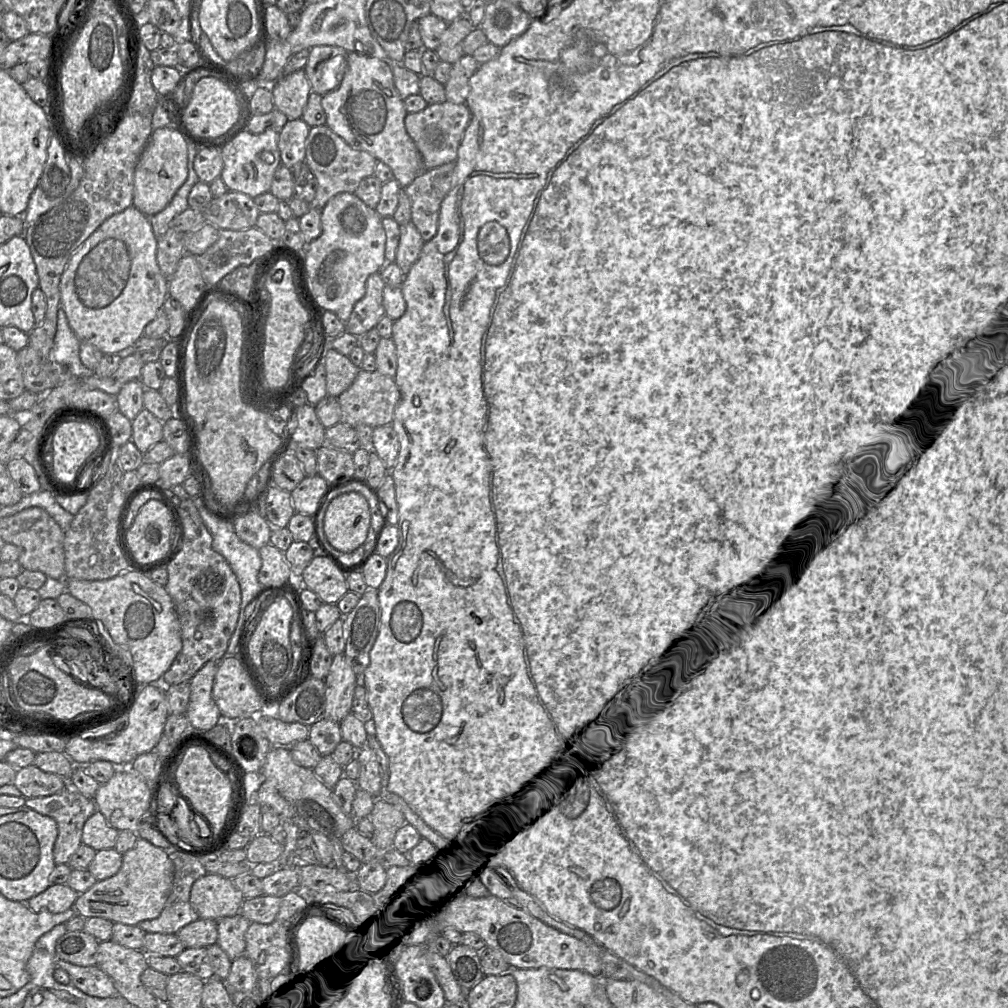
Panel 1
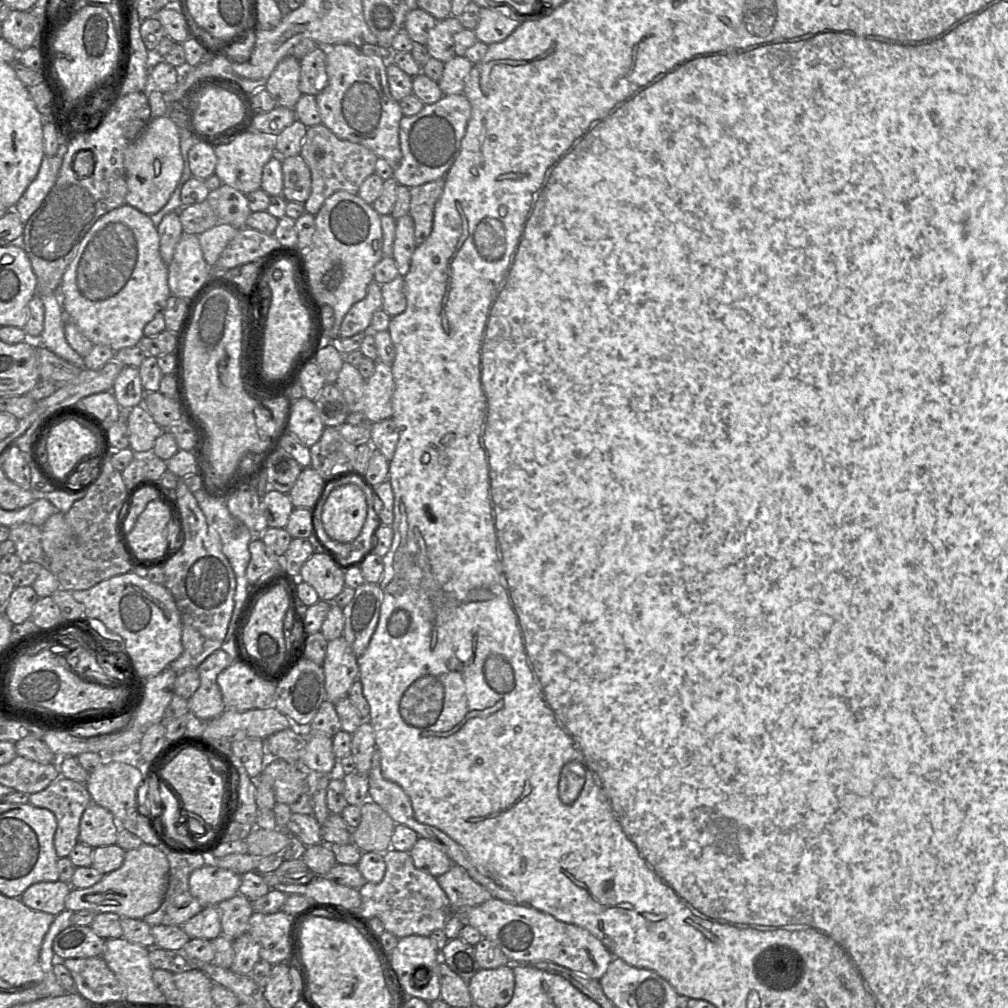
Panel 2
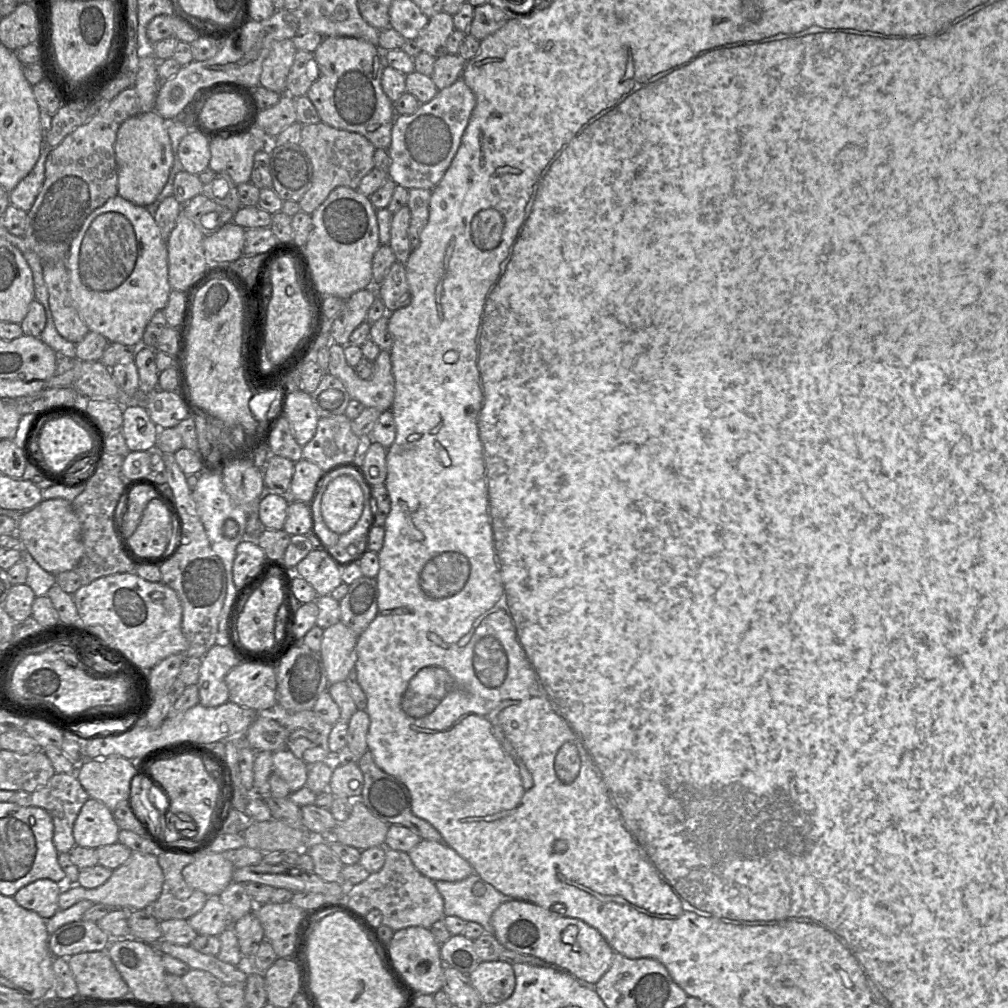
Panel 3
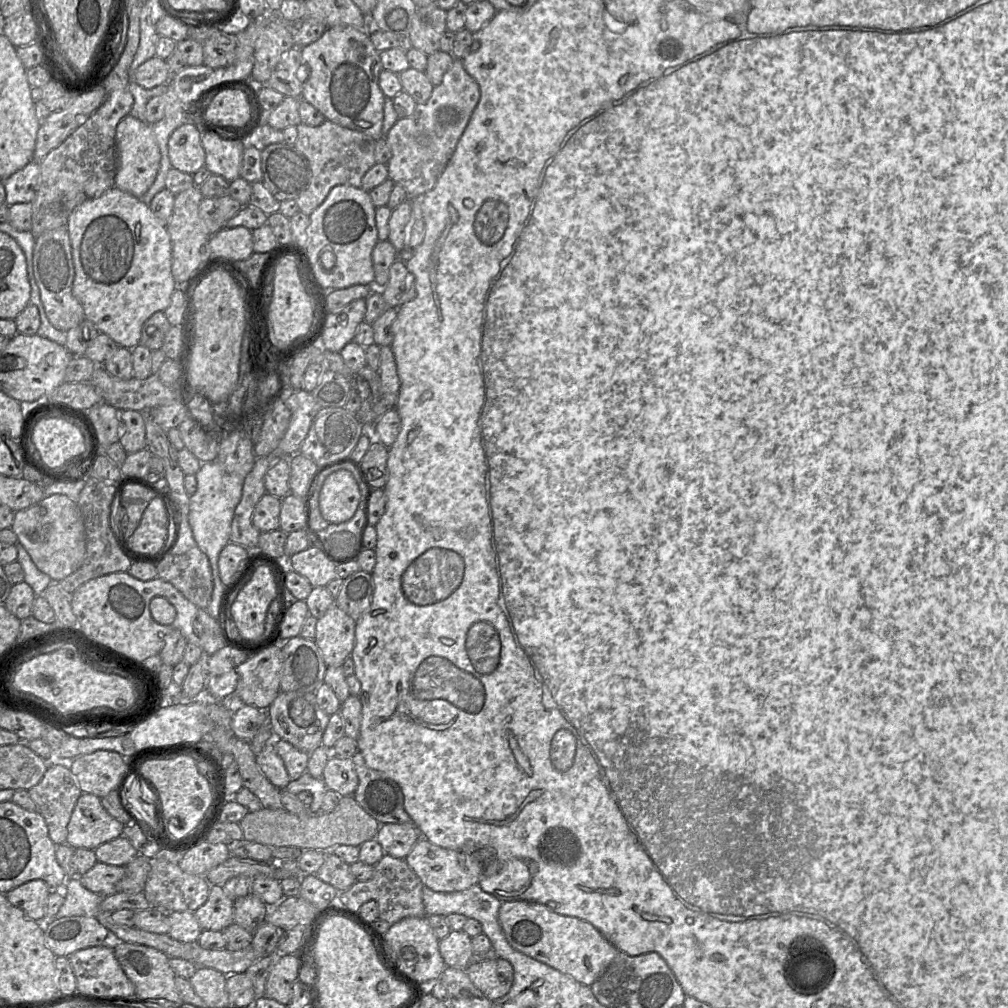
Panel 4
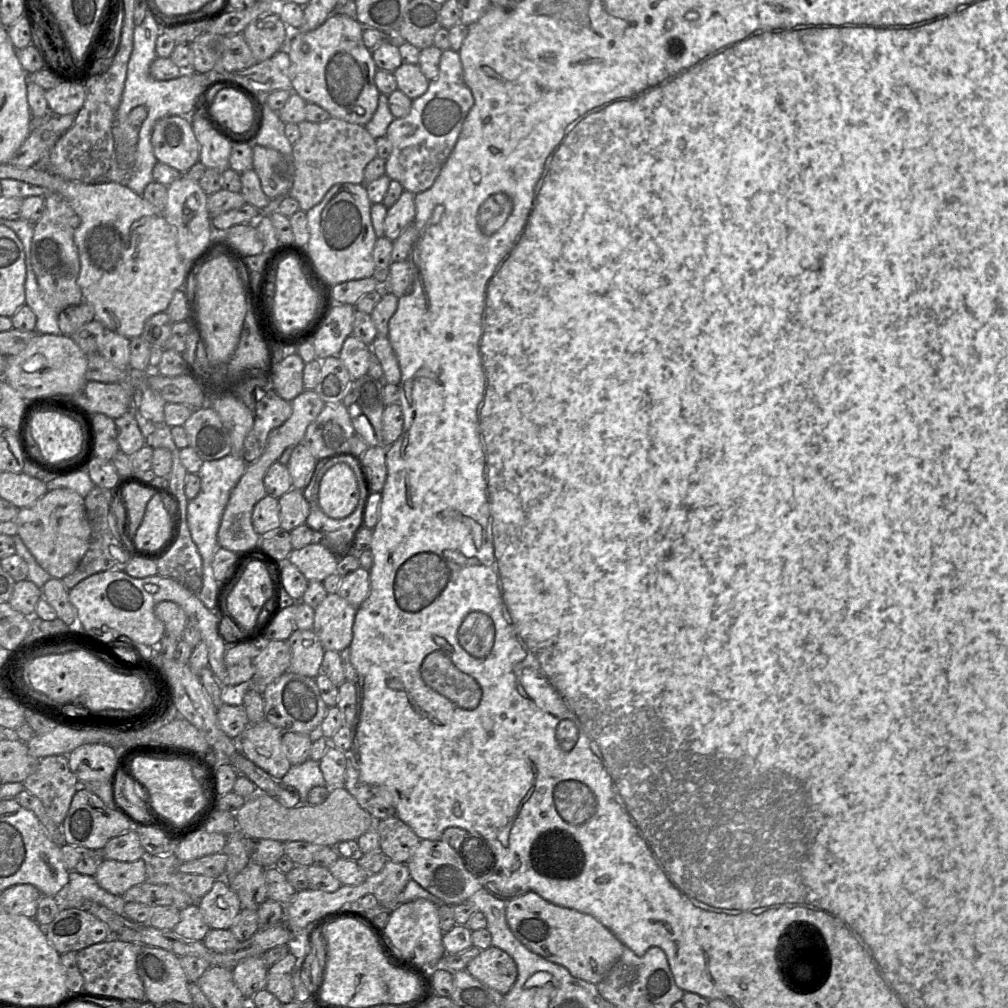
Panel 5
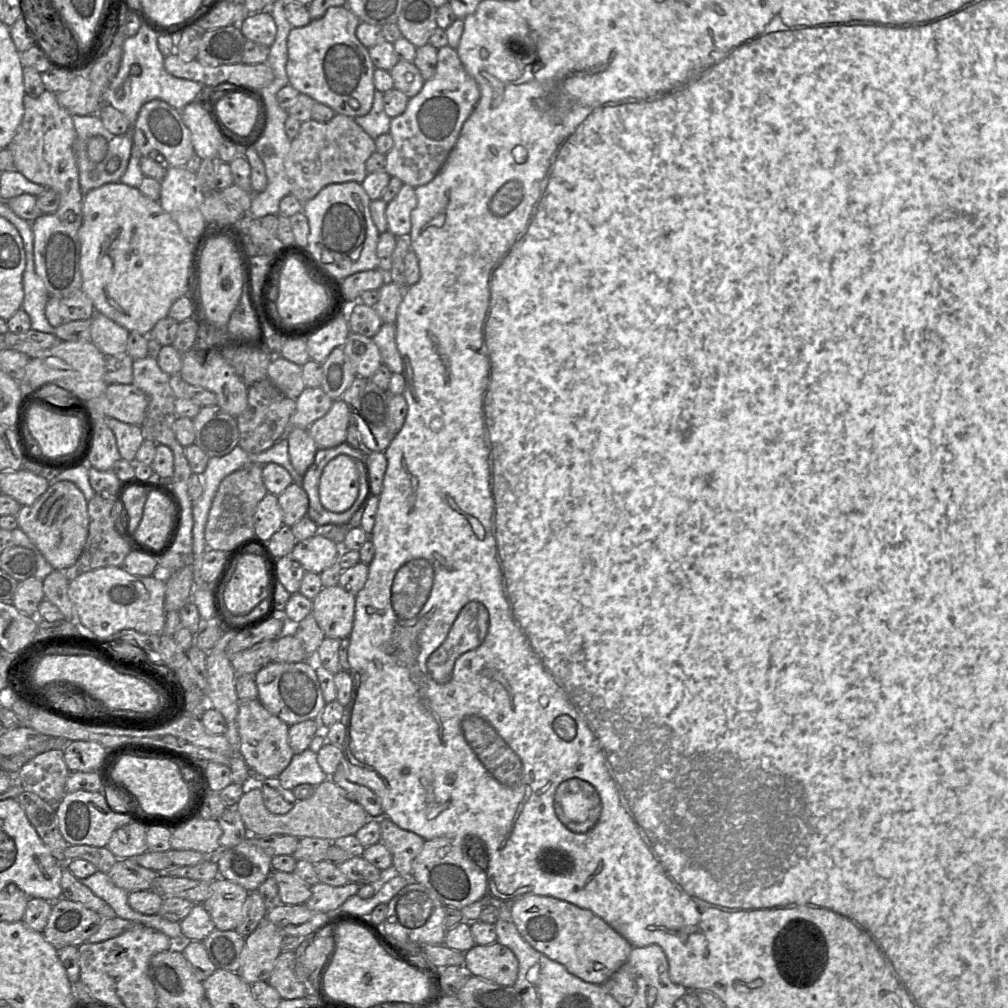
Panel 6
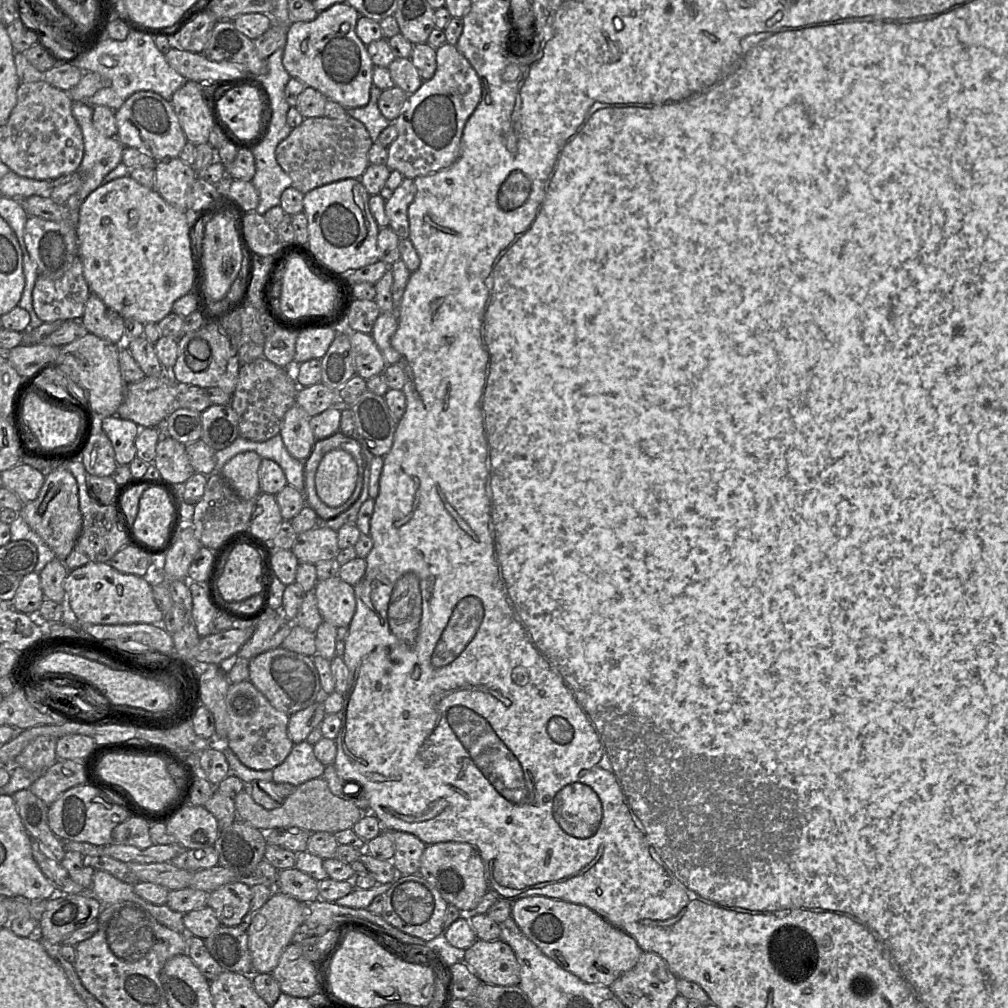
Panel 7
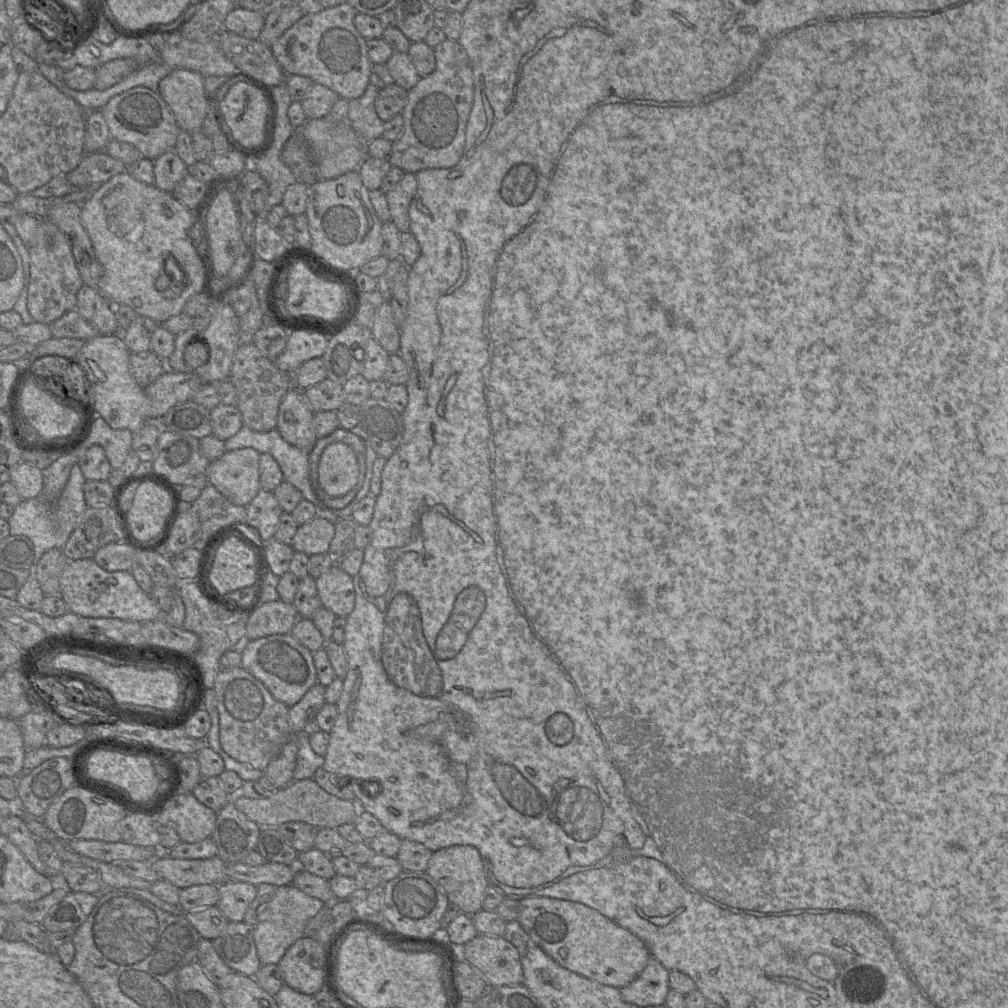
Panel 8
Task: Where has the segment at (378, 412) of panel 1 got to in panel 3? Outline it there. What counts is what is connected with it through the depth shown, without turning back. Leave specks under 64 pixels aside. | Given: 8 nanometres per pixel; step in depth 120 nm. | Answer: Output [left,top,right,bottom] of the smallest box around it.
[326,343,394,412]

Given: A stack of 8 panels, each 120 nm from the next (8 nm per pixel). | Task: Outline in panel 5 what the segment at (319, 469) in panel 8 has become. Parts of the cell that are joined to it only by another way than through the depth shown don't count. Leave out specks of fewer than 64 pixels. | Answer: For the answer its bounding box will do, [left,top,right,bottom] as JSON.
[317,457,360,517]

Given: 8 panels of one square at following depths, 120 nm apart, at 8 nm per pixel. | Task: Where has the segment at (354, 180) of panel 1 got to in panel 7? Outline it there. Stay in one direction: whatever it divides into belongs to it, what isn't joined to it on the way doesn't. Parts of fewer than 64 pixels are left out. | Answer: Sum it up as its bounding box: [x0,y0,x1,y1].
[275,111,373,194]

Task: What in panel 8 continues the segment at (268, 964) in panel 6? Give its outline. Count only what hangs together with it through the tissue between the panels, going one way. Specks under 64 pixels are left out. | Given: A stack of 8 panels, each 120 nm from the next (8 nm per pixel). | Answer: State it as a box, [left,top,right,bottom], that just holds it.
[254,884,324,964]

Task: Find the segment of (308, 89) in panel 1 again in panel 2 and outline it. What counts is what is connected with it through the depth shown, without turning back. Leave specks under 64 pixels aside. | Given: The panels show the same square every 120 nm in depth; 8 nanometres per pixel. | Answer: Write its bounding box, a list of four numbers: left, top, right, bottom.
[265,55,302,108]

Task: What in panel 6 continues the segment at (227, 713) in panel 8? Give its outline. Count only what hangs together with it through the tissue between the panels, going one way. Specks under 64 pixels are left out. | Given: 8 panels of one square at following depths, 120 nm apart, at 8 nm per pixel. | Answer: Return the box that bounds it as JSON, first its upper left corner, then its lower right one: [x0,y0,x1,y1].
[236,699,294,778]

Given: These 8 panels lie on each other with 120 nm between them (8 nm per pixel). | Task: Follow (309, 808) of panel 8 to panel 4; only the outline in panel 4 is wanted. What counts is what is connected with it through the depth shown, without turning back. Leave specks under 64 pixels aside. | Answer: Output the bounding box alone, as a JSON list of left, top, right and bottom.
[239,796,380,851]

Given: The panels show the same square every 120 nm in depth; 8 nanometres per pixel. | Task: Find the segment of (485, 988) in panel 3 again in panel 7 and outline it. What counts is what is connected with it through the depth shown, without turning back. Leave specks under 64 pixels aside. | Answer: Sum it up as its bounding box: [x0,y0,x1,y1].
[464,939,520,986]

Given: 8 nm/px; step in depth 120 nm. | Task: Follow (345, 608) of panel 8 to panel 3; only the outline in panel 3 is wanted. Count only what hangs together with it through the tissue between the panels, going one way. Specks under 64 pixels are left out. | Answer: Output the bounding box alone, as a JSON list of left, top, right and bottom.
[321,621,357,684]

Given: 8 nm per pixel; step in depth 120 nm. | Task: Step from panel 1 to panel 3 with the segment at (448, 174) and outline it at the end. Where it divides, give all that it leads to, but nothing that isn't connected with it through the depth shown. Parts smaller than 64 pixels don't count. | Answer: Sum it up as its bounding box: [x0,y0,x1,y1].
[407,188,430,254]

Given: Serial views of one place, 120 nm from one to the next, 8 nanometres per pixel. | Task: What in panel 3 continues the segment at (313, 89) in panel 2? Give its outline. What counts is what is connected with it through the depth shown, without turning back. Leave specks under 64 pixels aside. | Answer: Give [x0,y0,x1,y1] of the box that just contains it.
[286,50,318,98]

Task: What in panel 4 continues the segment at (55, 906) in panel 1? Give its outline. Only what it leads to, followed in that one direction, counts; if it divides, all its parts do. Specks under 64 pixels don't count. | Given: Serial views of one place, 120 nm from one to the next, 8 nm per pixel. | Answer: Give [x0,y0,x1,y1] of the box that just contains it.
[6,879,51,925]

